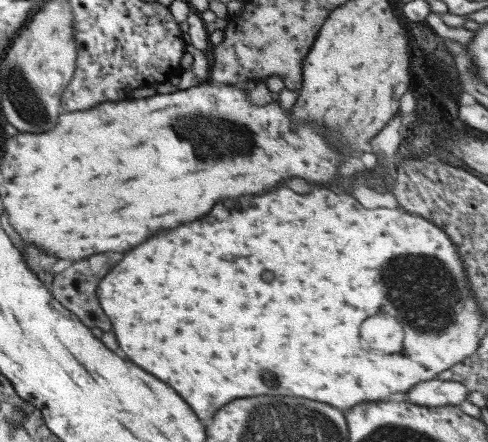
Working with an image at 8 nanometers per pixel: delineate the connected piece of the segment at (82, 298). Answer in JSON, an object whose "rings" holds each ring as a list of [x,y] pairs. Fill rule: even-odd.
{"rings":[[[102,254],[98,256],[90,256],[86,260],[80,260],[72,266],[68,266],[66,270],[62,270],[60,274],[56,274],[54,282],[52,282],[51,293],[54,294],[56,300],[60,300],[62,306],[66,306],[68,310],[72,310],[74,314],[78,314],[78,318],[90,326],[90,328],[102,328],[102,330],[112,330],[108,316],[102,312],[98,298],[96,298],[96,286],[102,280],[102,276],[106,276],[106,272],[110,270],[110,264],[106,264],[106,258]]]}

